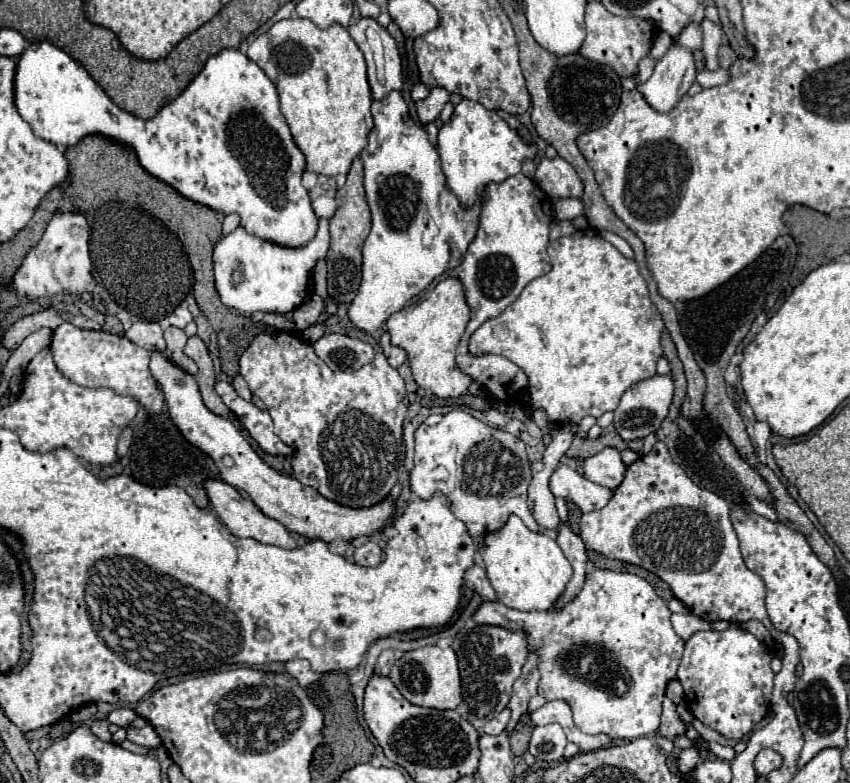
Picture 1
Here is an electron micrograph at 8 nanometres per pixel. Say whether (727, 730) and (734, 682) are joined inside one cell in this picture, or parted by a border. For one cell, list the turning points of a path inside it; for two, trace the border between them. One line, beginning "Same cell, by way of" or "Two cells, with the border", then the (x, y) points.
Same cell, by way of (726, 723)

